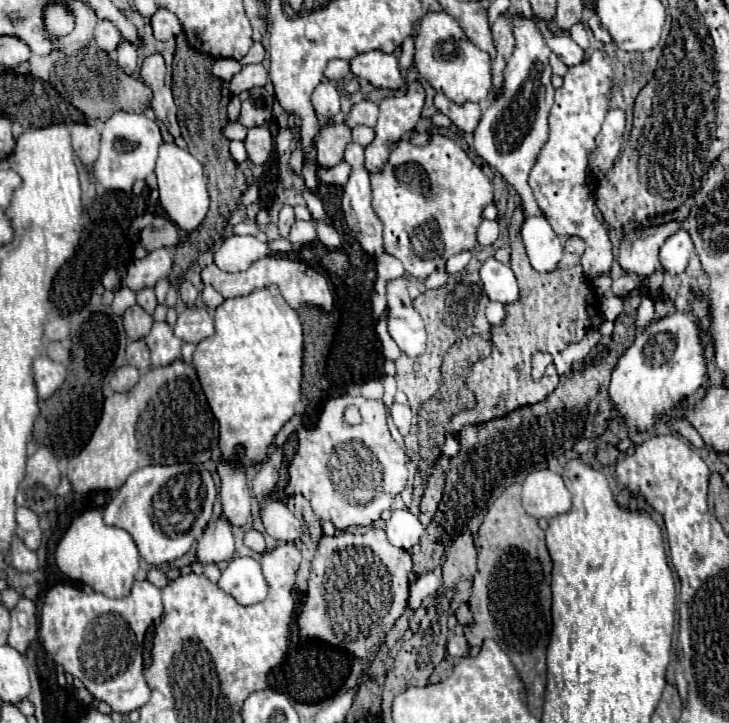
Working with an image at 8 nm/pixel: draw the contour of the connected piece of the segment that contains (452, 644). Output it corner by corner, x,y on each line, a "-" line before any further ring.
454,633
450,635
448,639
448,645
446,645
446,651
450,657
454,659
460,659
460,657
466,657
468,655
468,641
462,633

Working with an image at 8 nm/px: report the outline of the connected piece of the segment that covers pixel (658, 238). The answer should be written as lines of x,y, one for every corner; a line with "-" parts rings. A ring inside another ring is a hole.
670,221
658,227
636,229
632,237
624,235
618,247
618,263
626,273
636,273
640,277
652,275
660,269
658,251
662,243
682,227
682,221

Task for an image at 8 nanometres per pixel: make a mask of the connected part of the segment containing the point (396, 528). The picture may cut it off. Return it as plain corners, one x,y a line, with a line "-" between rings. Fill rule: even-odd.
398,509
392,513
390,521
386,523
386,533
392,545
408,551
412,545
420,541
424,527
414,513
410,513
408,509

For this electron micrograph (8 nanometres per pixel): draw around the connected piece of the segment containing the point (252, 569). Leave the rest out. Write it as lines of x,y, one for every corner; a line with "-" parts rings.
252,557
230,559
228,567
222,571
218,587
224,593
230,593
230,597
234,597
240,605
254,605
264,601
268,595
262,567

